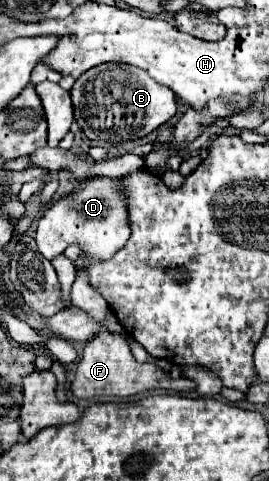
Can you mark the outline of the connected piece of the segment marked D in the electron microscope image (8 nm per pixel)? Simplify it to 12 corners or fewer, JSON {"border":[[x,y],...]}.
{"border":[[87,176],[43,214],[41,254],[81,248],[73,306],[109,314],[87,268],[129,240],[119,178]]}

